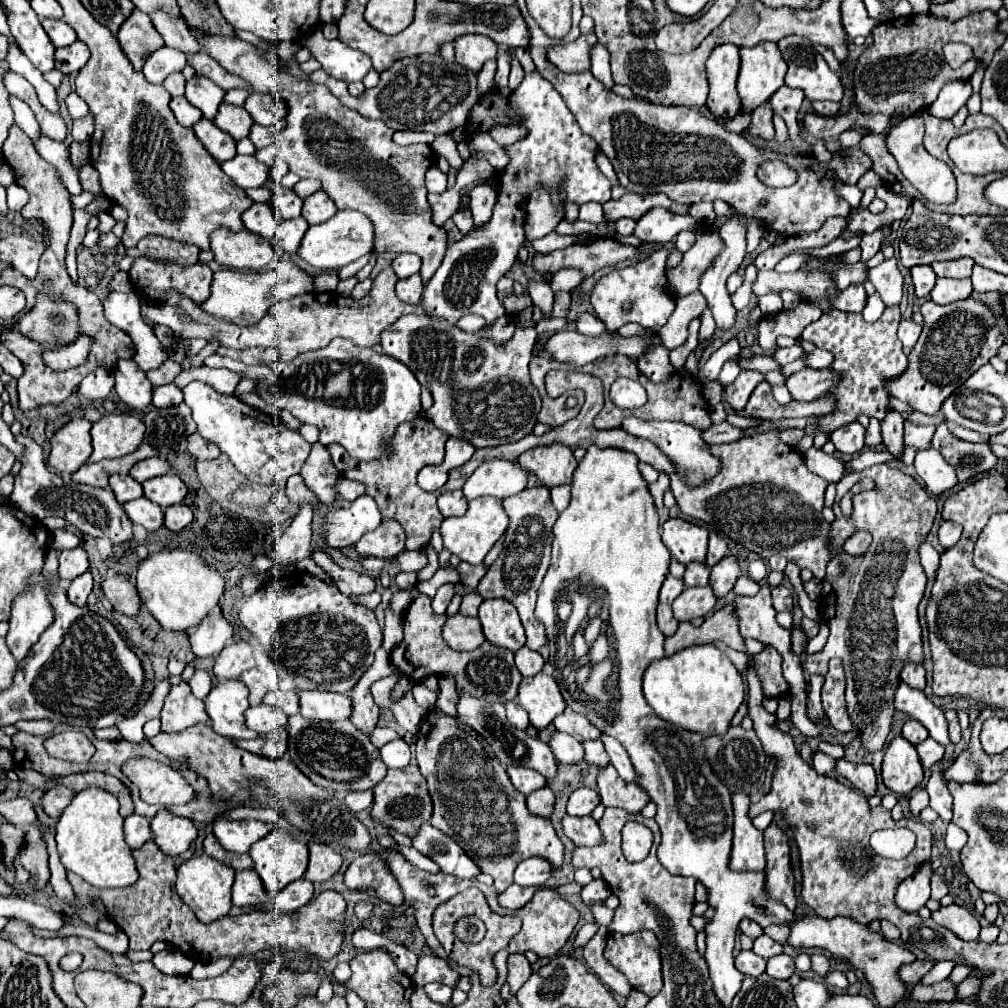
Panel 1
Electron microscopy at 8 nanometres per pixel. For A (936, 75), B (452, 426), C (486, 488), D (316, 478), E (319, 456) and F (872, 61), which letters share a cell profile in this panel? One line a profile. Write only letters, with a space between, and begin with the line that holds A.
A F
B
C
D E

